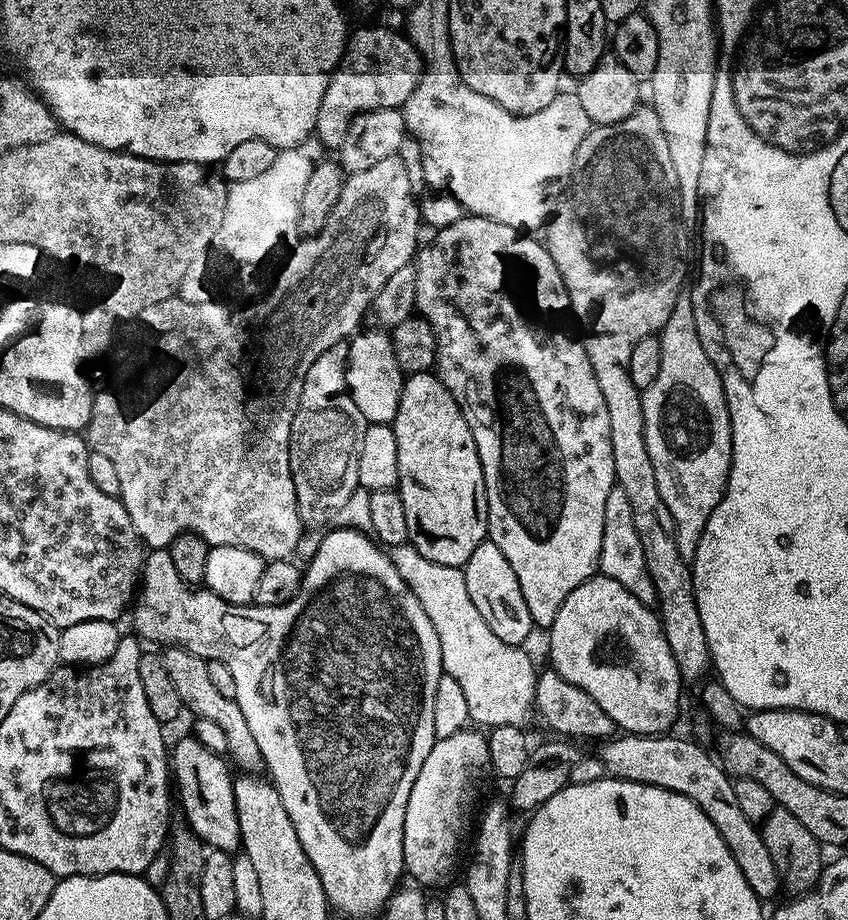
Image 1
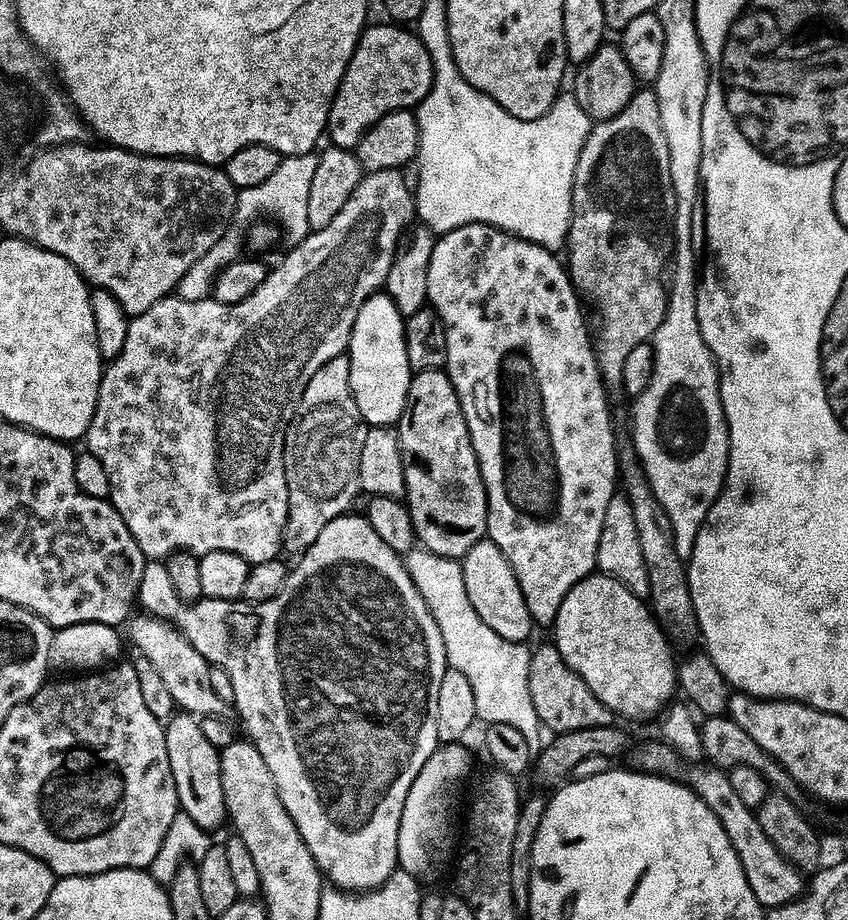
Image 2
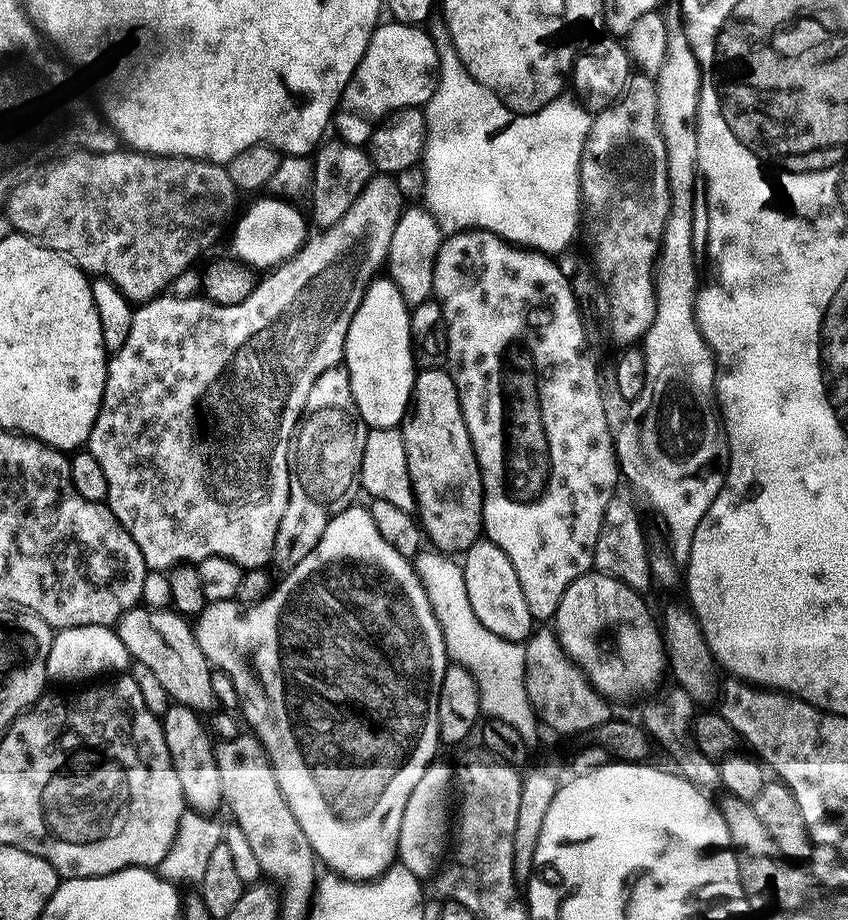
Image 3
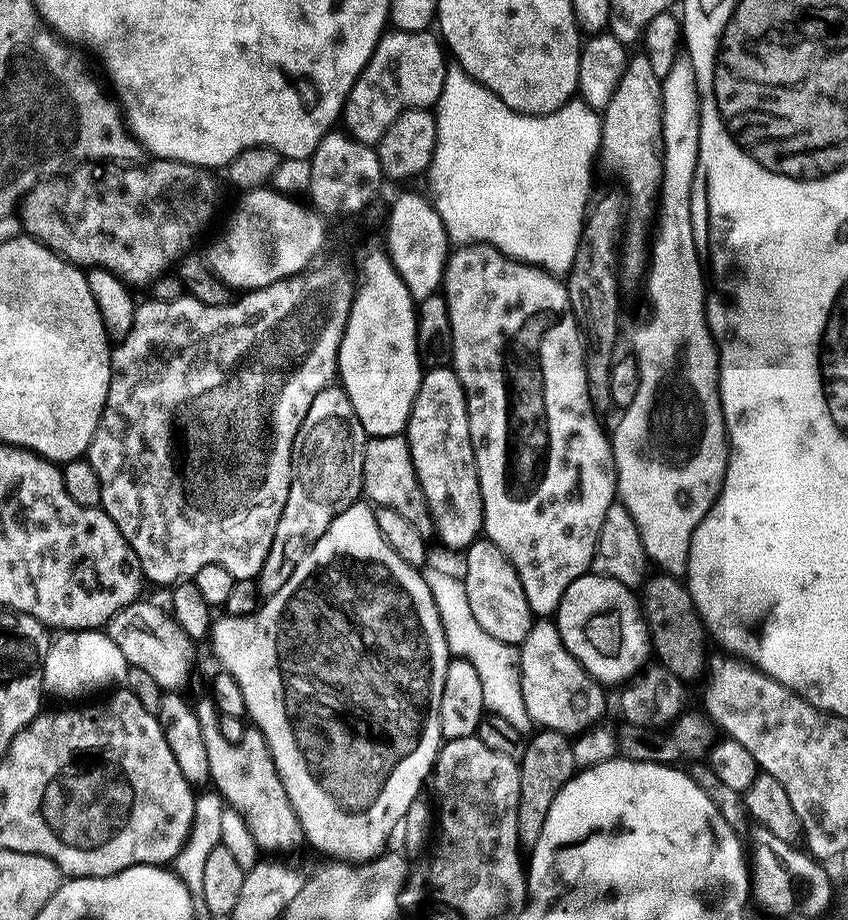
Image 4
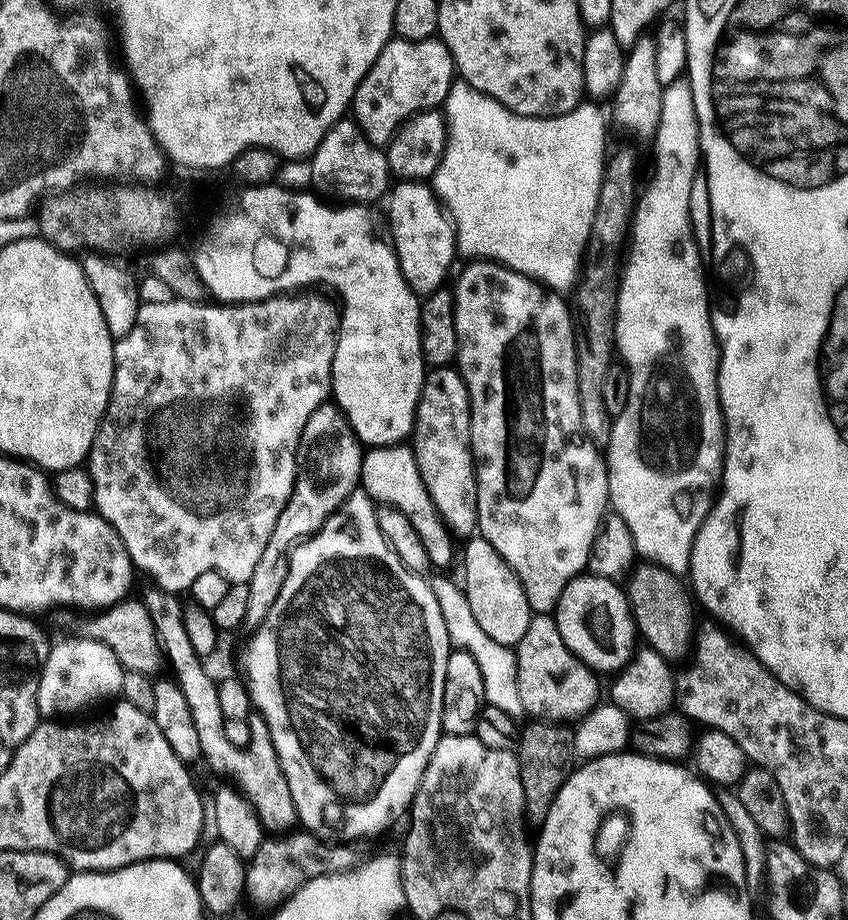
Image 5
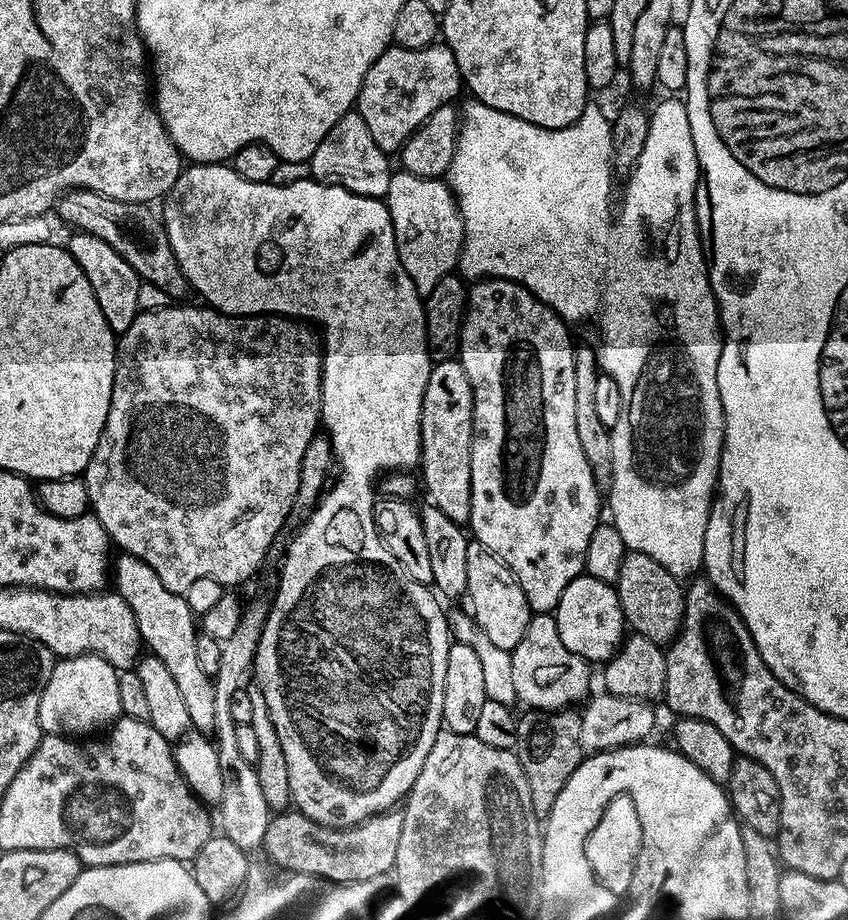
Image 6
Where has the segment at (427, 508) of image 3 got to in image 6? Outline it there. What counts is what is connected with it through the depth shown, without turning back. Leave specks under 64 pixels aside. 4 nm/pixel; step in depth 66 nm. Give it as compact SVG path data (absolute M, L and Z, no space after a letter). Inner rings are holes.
M459 359L441 360L433 363L432 373L426 382L426 394L422 398L422 414L420 415L420 463L419 475L422 477L422 488L428 491L427 499L446 514L456 524L468 524L470 518L470 502L472 487L470 486L470 454L472 453L472 415L474 414L474 394L470 386L470 378L466 378L466 370Z

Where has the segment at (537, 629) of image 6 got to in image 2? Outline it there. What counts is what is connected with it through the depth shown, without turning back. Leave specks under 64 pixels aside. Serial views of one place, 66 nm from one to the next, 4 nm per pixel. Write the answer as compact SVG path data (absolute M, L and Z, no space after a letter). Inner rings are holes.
M548 642L540 649L535 649L530 658L530 702L534 702L534 714L538 714L541 725L549 728L549 733L573 732L585 730L586 727L610 727L614 724L614 713L601 702L582 682L582 678L562 658L555 643Z

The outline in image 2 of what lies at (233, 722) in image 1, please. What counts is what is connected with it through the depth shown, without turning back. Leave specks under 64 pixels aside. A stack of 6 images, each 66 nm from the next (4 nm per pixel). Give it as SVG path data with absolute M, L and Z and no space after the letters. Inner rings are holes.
M136 614L127 625L128 636L139 655L145 658L158 670L162 682L166 682L166 690L170 690L170 698L174 698L177 709L197 717L227 717L230 712L229 701L218 698L210 686L210 670L213 665L207 658L194 650L192 643L184 637L174 624L157 620L155 616ZM140 615L140 616L139 616ZM132 624L132 625L131 625ZM129 627L129 628L128 628Z

